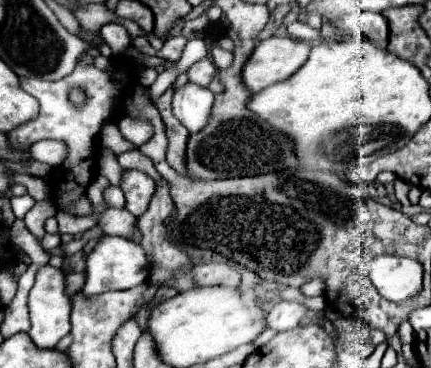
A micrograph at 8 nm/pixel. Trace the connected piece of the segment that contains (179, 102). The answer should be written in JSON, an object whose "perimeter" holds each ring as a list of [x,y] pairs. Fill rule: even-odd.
{"perimeter":[[[186,82],[182,88],[174,92],[174,98],[172,98],[174,116],[190,132],[200,130],[208,122],[212,102],[214,102],[214,94],[208,88],[196,86],[194,82]]]}

